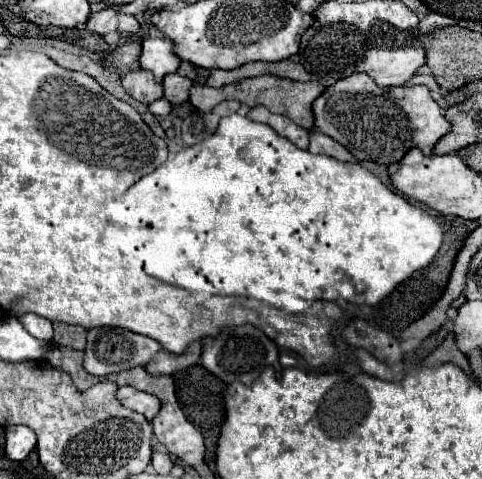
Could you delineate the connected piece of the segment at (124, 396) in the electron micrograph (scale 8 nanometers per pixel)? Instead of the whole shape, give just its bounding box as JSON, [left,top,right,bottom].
[116,387,160,421]

